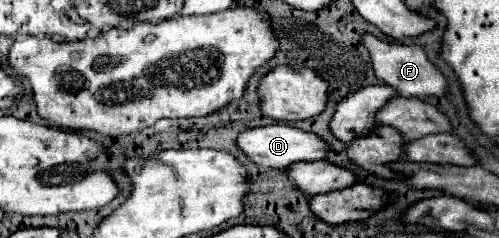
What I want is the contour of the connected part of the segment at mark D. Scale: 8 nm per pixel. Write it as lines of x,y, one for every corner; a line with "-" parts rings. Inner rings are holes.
274,124
274,126
246,130
238,136
238,146
256,164
266,166
266,168
278,168
278,170
286,170
298,162
314,162
314,160
328,158
328,144
318,134
294,128
294,126
286,126
286,124

